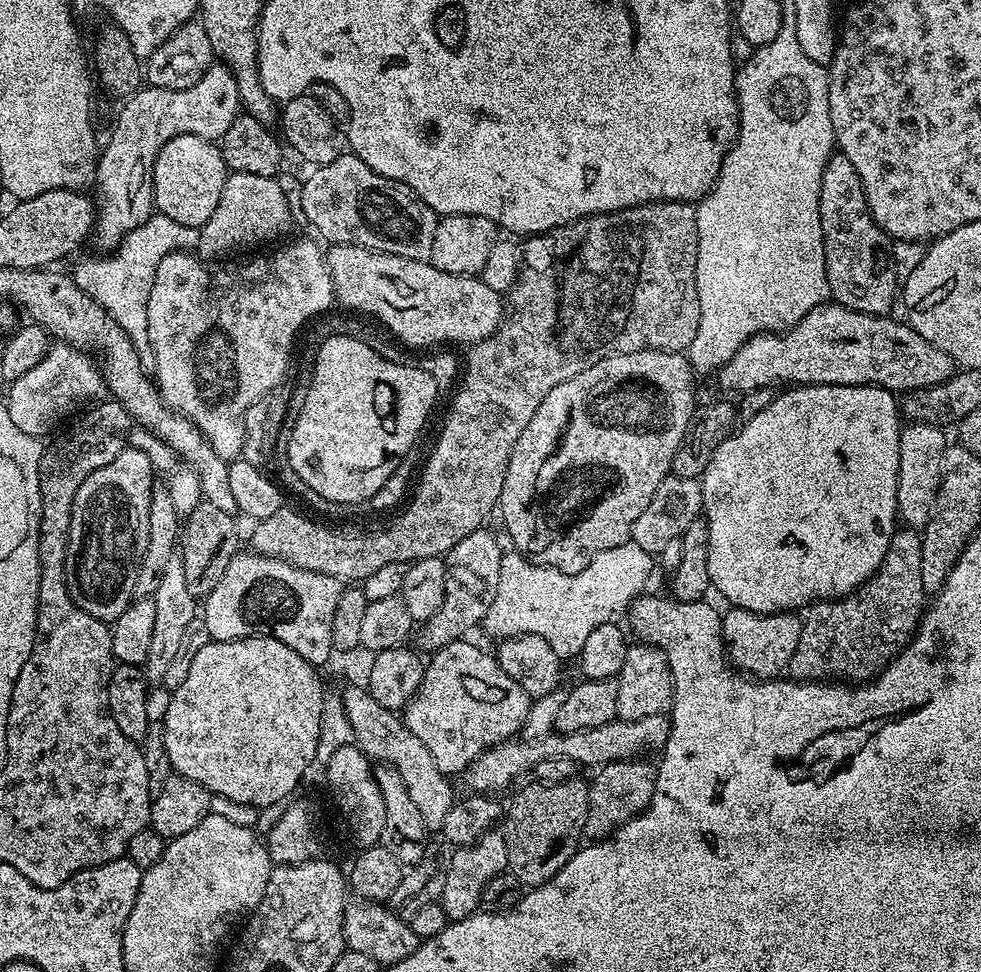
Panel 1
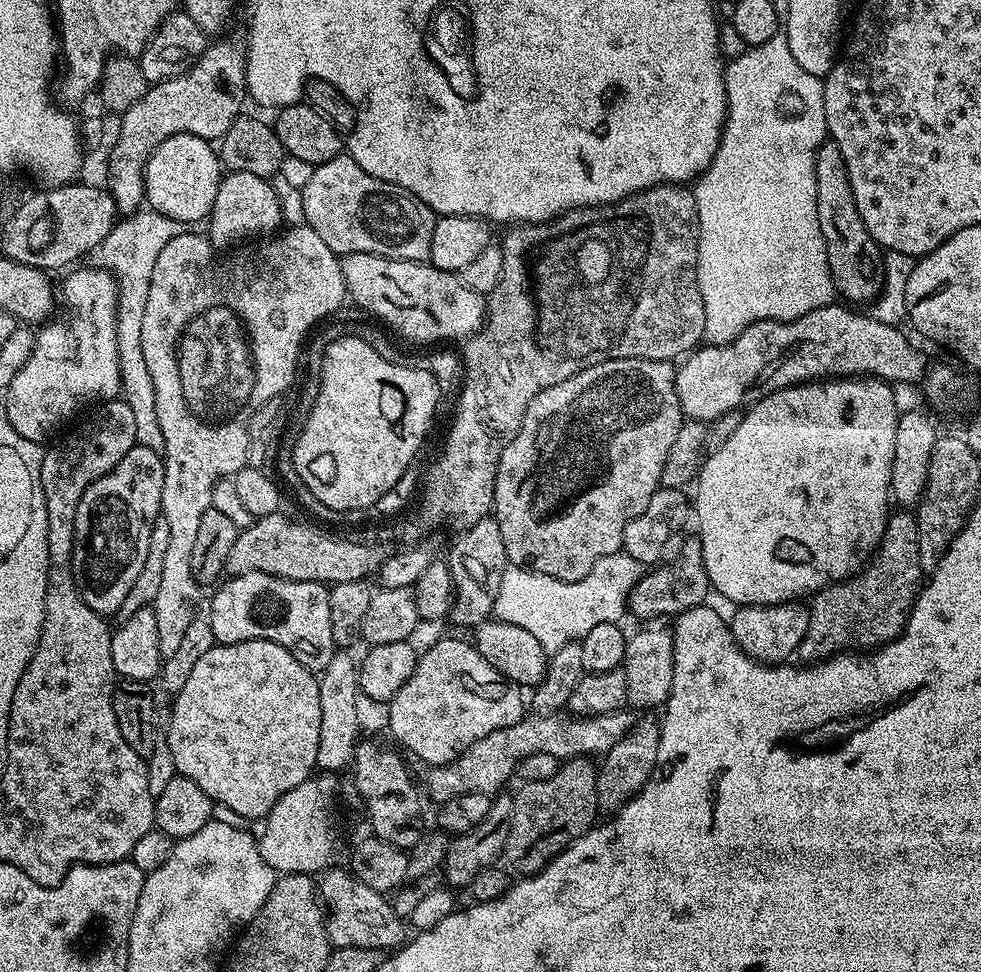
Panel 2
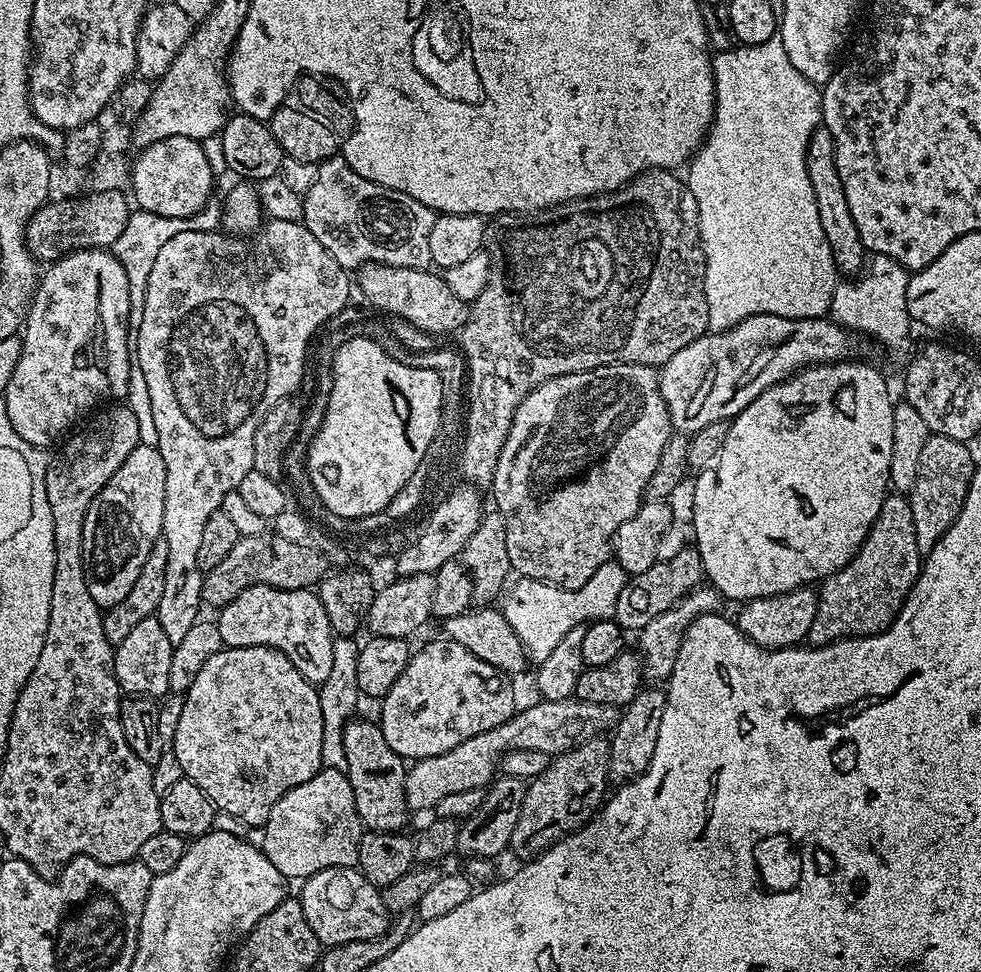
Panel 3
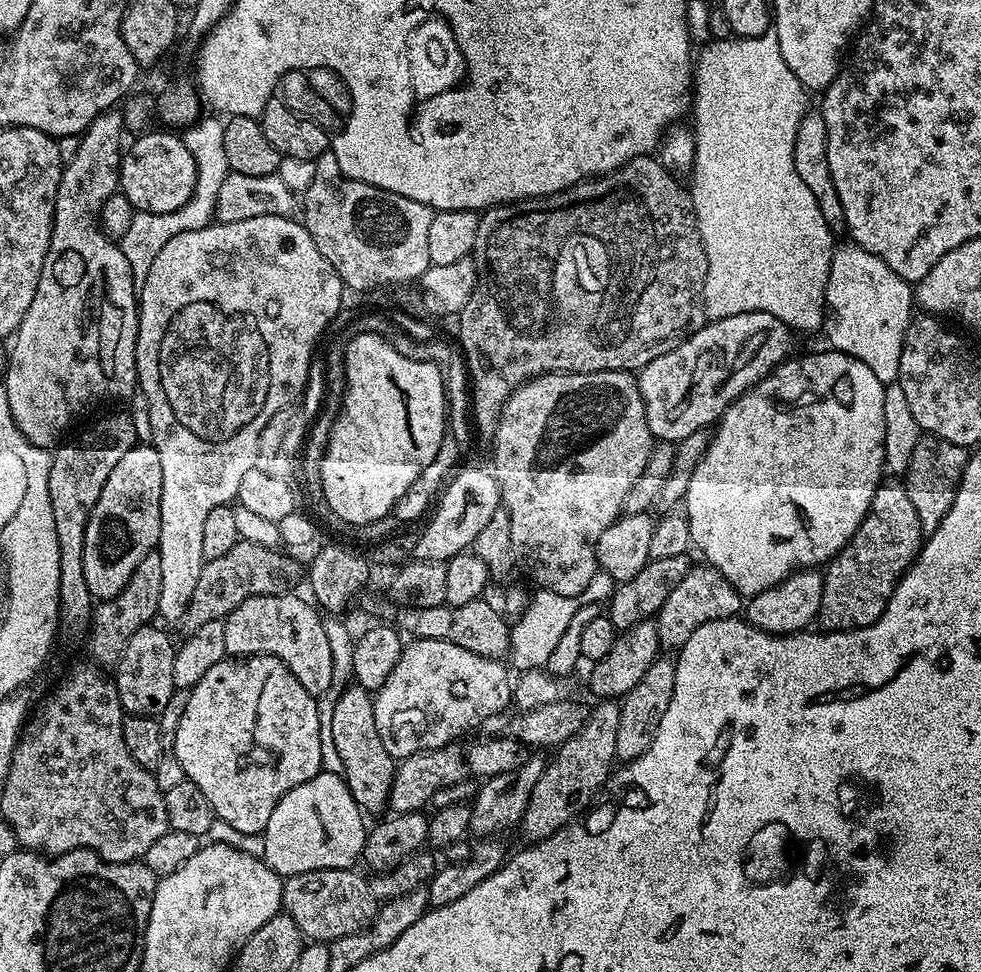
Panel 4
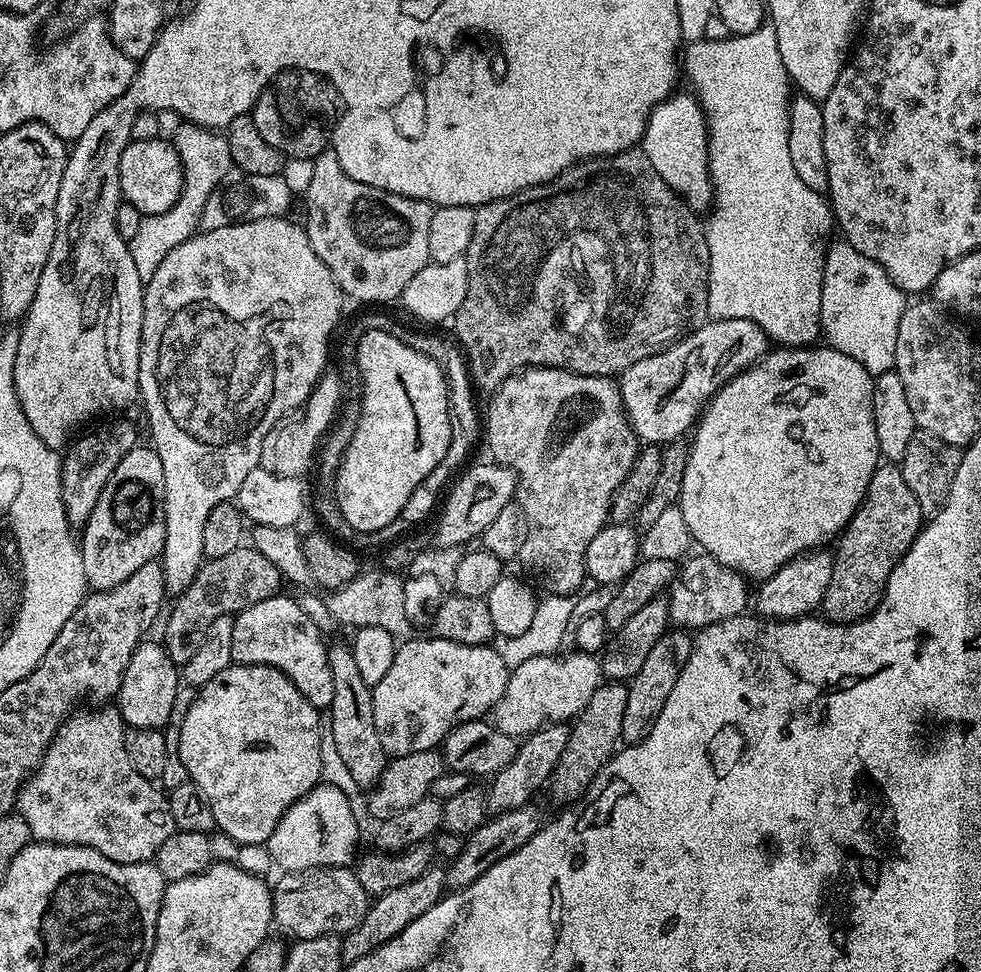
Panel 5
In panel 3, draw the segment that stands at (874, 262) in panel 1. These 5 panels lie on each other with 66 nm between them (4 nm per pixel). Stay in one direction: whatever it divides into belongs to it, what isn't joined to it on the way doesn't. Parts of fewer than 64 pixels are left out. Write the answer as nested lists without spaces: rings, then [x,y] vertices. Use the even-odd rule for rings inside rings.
[[[826,127],[815,128],[808,140],[806,146],[806,174],[810,174],[810,186],[814,186],[814,202],[818,202],[818,222],[822,222],[822,230],[826,233],[826,242],[830,242],[830,254],[834,254],[837,273],[859,273],[866,264],[866,249],[862,238],[858,234],[858,226],[854,226],[854,214],[850,214],[850,202],[846,202],[846,190],[842,190],[842,178],[838,178],[834,138]]]

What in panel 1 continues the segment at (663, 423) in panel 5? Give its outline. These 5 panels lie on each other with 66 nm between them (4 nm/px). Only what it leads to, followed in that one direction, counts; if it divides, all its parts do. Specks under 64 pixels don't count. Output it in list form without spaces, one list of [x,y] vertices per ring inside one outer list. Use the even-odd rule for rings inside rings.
[[[835,302],[819,304],[817,308],[810,310],[810,314],[806,314],[806,318],[802,318],[795,326],[788,328],[785,332],[759,332],[757,336],[751,336],[736,351],[734,358],[730,358],[730,362],[726,362],[724,367],[719,369],[718,377],[720,376],[720,384],[726,391],[736,392],[735,394],[743,394],[755,388],[772,388],[773,386],[777,386],[776,384],[784,384],[780,386],[807,386],[810,384],[850,386],[851,384],[875,384],[876,387],[886,388],[893,394],[903,394],[905,392],[913,392],[916,388],[932,388],[936,384],[951,380],[954,375],[954,362],[952,359],[942,350],[938,350],[938,346],[930,346],[930,342],[926,342],[926,338],[922,338],[922,334],[915,332],[903,319],[892,319],[893,317],[891,315],[871,316],[870,314],[855,312]]]

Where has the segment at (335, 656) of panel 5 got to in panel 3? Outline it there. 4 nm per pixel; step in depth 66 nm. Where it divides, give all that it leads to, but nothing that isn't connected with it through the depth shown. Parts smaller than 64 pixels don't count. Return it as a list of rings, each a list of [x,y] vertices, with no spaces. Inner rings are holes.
[[[351,719],[344,727],[342,745],[345,747],[347,776],[356,799],[357,814],[365,829],[374,832],[399,832],[405,826],[410,809],[406,798],[406,761],[386,742],[375,719]]]

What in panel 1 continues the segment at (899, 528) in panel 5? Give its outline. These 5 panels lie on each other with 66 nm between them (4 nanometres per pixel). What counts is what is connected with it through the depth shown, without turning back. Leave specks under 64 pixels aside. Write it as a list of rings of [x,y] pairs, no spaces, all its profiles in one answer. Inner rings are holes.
[[[907,526],[901,527],[894,535],[890,546],[886,550],[886,558],[882,566],[866,581],[862,586],[855,588],[850,594],[839,596],[836,600],[817,600],[815,604],[809,604],[802,616],[802,634],[798,638],[798,650],[794,650],[794,658],[790,658],[786,669],[787,675],[797,682],[826,682],[831,678],[840,678],[844,671],[850,667],[848,661],[848,651],[854,649],[856,653],[870,658],[894,658],[916,635],[916,629],[920,626],[920,618],[926,611],[926,593],[922,586],[922,542],[921,533],[915,528]]]

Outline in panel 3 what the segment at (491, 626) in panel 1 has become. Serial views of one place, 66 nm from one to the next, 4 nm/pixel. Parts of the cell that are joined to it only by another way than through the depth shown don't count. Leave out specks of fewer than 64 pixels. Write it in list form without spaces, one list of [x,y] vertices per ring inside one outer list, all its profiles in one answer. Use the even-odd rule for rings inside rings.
[[[609,562],[598,566],[598,570],[594,570],[594,578],[578,590],[555,588],[553,584],[543,584],[540,580],[520,578],[516,585],[513,583],[507,589],[502,611],[514,634],[518,634],[529,661],[539,662],[549,657],[554,646],[574,626],[609,619],[615,613],[618,594],[622,594],[622,586],[626,586],[628,577],[629,573],[624,571],[622,565]]]

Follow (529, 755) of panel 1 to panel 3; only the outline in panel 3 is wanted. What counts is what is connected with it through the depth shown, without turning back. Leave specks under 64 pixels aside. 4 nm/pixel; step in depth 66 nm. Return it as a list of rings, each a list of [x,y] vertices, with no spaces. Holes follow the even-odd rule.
[[[575,698],[562,701],[541,699],[537,703],[529,708],[521,707],[512,713],[509,720],[502,722],[502,726],[474,734],[474,738],[466,738],[466,742],[454,746],[454,750],[446,750],[446,754],[434,754],[430,758],[415,761],[406,771],[404,789],[409,809],[413,813],[423,808],[432,810],[449,794],[475,788],[487,789],[494,779],[500,758],[510,750],[542,750],[553,758],[586,740],[611,733],[620,720],[621,709],[609,704]]]

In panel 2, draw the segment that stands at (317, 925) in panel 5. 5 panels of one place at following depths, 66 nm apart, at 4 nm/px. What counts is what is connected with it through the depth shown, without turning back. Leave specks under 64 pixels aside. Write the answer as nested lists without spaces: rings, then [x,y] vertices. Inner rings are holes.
[[[340,866],[328,869],[319,879],[318,896],[326,909],[328,943],[333,949],[366,946],[395,950],[405,943],[405,921],[398,914],[394,914],[389,897],[385,893],[370,890],[366,882],[362,882],[352,875],[351,871]]]

